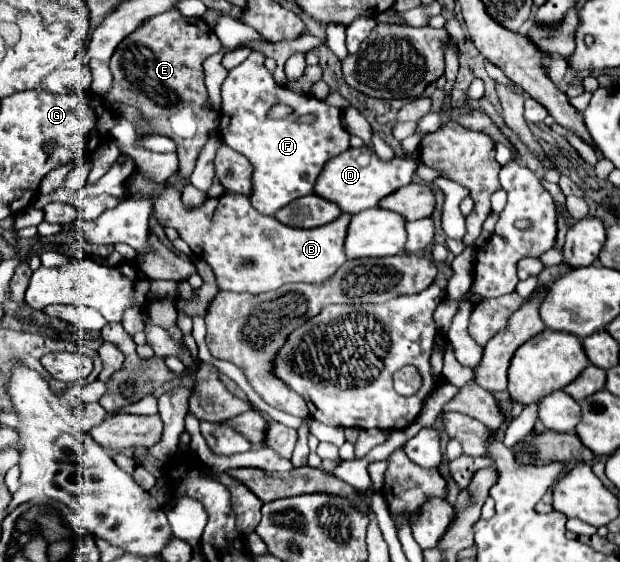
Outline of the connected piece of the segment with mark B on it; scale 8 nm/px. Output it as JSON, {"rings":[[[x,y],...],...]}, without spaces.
{"rings":[[[133,173],[125,181],[125,189],[127,189],[129,195],[145,193],[149,189],[157,195],[155,201],[153,201],[153,213],[157,215],[159,223],[165,225],[165,227],[175,227],[179,237],[191,247],[195,257],[199,257],[199,259],[203,259],[211,265],[219,289],[259,295],[259,293],[275,291],[281,285],[295,283],[295,281],[321,283],[321,281],[327,281],[329,277],[333,277],[333,273],[347,261],[345,253],[343,253],[343,241],[345,241],[345,235],[347,235],[347,225],[349,225],[351,215],[341,215],[335,221],[321,225],[321,227],[315,227],[315,229],[295,229],[295,227],[287,227],[287,225],[279,223],[275,217],[261,215],[259,211],[251,209],[249,197],[239,195],[239,193],[225,193],[221,197],[209,197],[201,207],[185,209],[183,203],[181,203],[179,189],[171,187],[169,183],[165,183],[163,187],[155,187],[145,177]]]}

